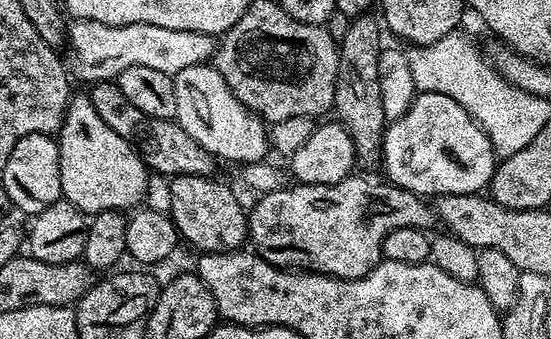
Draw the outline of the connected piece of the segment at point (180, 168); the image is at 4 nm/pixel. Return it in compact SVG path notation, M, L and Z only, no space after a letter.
M118 82L96 83L90 88L89 94L93 109L97 109L97 117L101 117L101 121L105 121L105 125L109 125L109 129L113 129L113 133L125 137L125 141L129 141L131 146L143 156L144 163L152 172L166 177L176 175L214 176L216 174L217 160L215 156L207 152L201 145L197 145L197 141L193 141L193 137L189 137L189 133L185 133L185 129L178 121L154 119L141 113L141 109L137 109L137 105L130 103L125 97L125 93L121 93Z

